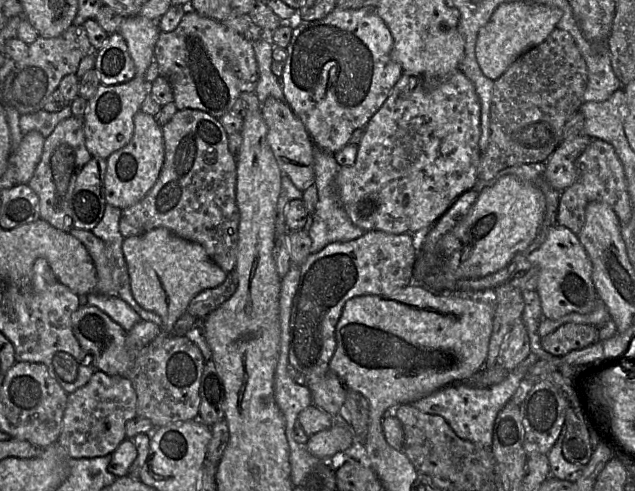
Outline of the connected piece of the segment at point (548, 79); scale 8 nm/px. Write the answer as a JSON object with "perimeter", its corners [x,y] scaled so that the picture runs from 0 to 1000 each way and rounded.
{"perimeter":[[[876,55],[858,84],[820,112],[778,165],[772,208],[772,279],[765,303],[756,316],[751,363],[773,367],[805,338],[860,332],[883,289],[890,253],[912,226],[923,173],[924,136],[920,118],[898,67]]]}

